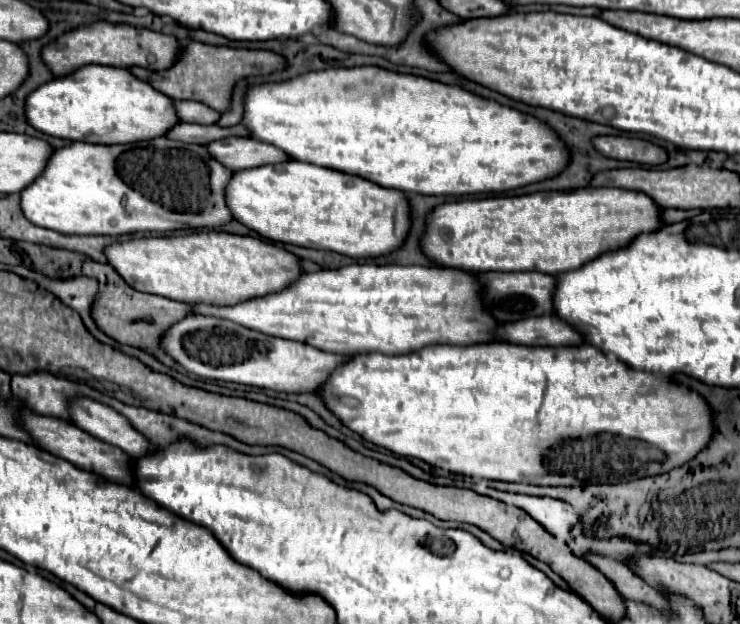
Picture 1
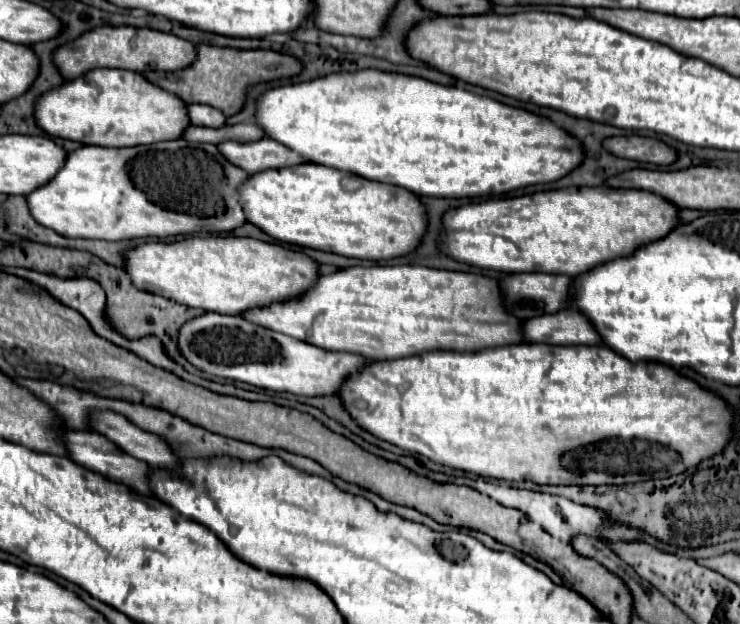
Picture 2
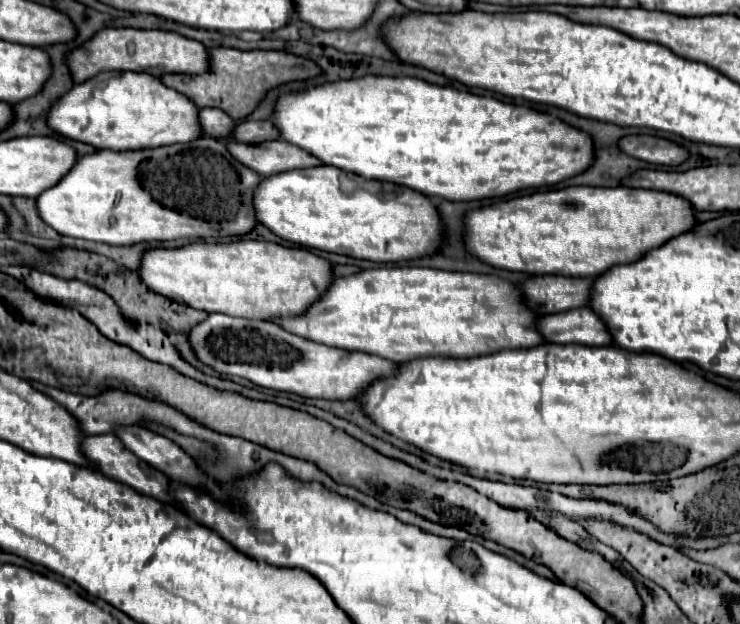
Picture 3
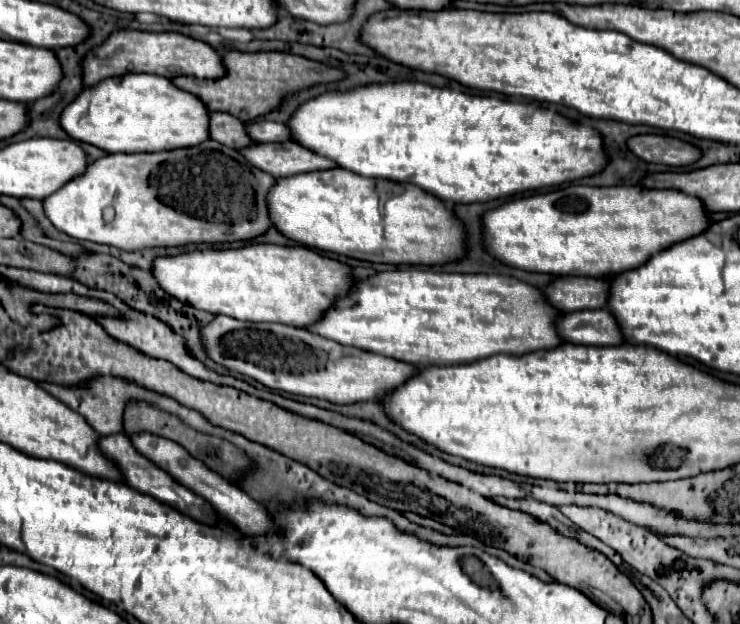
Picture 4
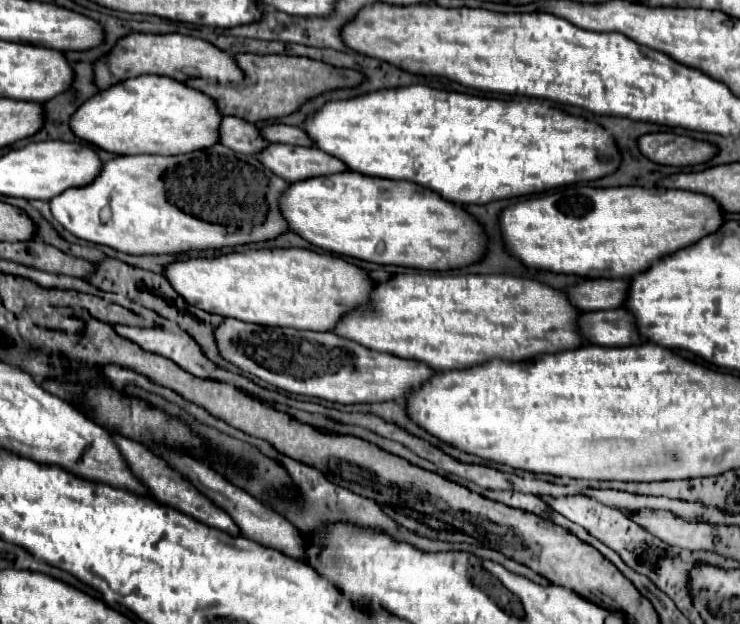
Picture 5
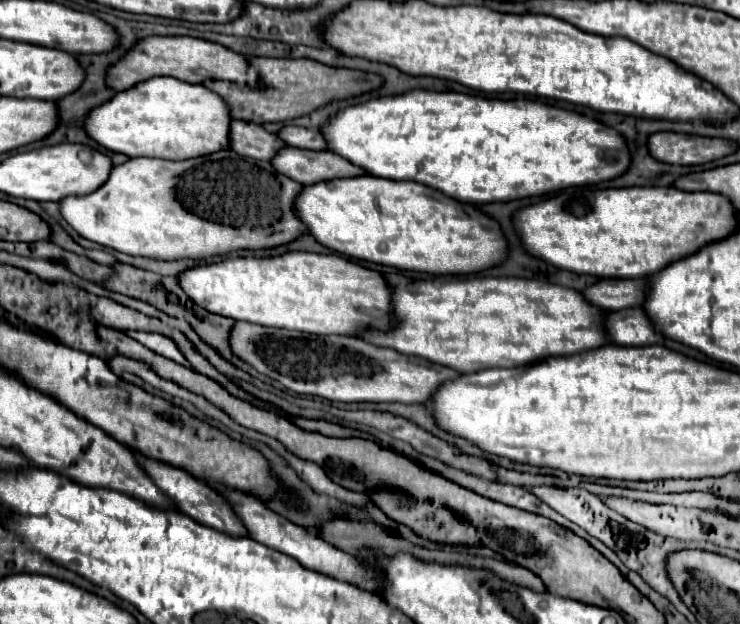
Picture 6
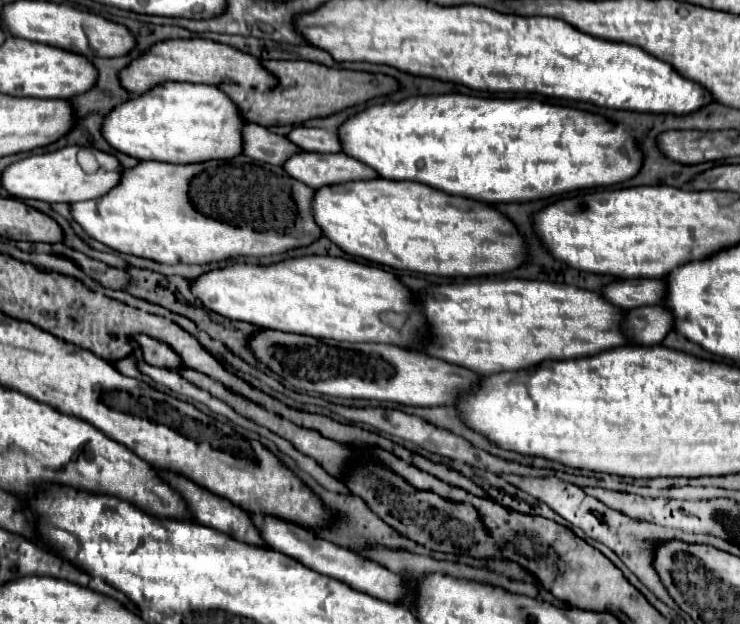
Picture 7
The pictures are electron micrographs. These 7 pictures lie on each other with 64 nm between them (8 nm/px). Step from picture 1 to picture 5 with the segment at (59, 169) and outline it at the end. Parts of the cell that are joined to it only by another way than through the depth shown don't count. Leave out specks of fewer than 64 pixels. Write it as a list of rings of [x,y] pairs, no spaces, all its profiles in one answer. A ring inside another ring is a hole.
[[[222,144],[206,150],[180,156],[120,156],[108,160],[100,176],[84,188],[70,188],[60,196],[50,200],[54,218],[70,230],[74,236],[110,246],[126,254],[184,254],[184,252],[204,252],[232,248],[240,244],[256,244],[274,240],[288,232],[288,222],[280,210],[280,198],[288,190],[288,182],[254,156],[236,154]],[[220,182],[220,196],[218,196]],[[220,200],[220,204],[218,204]],[[110,210],[110,218],[104,220],[102,212]],[[220,216],[220,224],[218,224]]]

